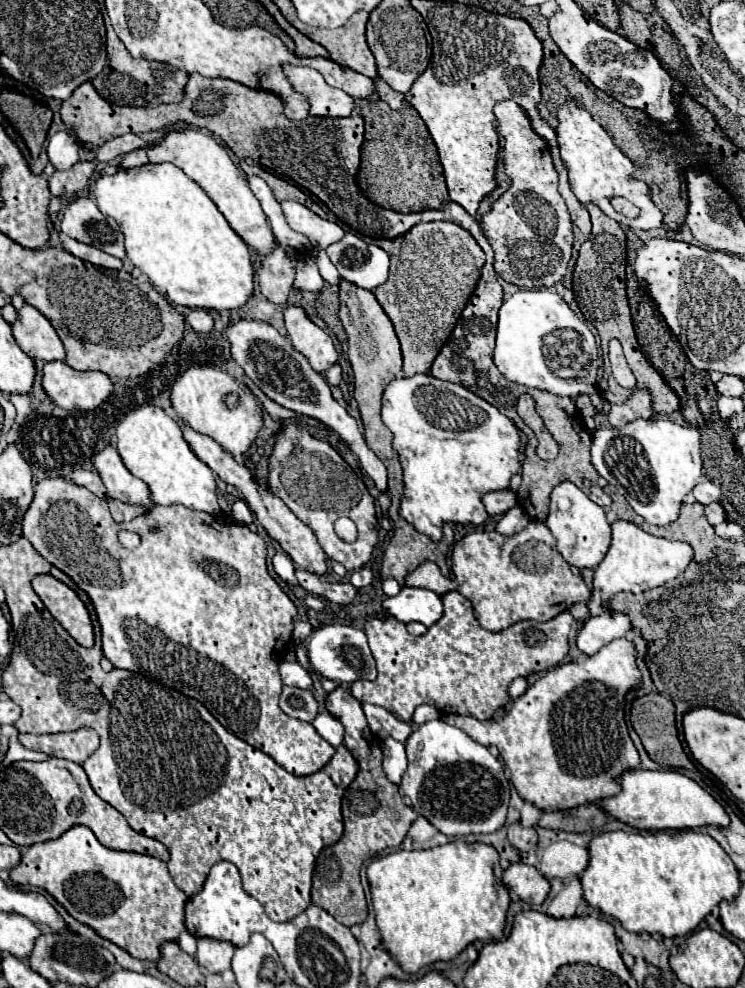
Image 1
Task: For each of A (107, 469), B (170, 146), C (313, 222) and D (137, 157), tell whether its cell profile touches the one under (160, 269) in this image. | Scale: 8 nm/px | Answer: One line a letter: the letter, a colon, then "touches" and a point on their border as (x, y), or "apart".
A: apart
B: touches (208, 198)
C: apart
D: touches (136, 166)

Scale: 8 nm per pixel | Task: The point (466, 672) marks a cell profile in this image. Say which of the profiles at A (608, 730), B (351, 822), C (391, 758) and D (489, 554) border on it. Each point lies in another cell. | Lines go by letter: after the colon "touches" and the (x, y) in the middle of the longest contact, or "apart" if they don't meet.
A: touches (467, 714)
B: touches (352, 695)
C: apart
D: touches (505, 628)

